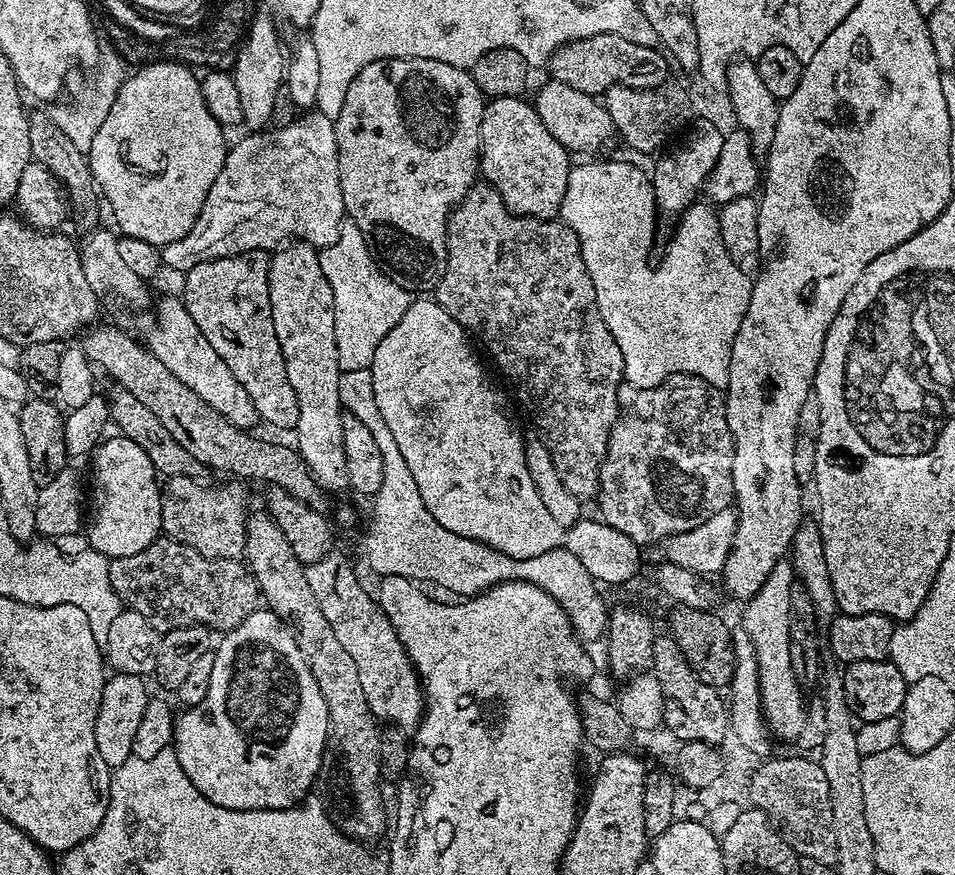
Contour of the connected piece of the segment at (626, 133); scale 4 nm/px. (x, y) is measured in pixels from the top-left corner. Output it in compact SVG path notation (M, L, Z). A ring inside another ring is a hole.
M615 84L603 97L602 103L608 109L613 129L634 151L659 153L669 143L667 140L671 138L672 131L680 127L683 129L689 123L687 94L680 88L668 87L641 90Z

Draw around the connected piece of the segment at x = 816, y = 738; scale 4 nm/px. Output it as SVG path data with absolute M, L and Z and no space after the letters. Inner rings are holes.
M780 574L769 578L758 591L749 599L744 612L742 626L750 634L752 645L756 650L757 680L760 688L760 702L765 725L769 726L773 734L799 746L803 751L810 752L819 749L825 738L825 714L823 707L816 706L807 712L804 710L804 698L800 688L800 681L793 672L790 662L791 636L789 626L790 602L788 592L791 591L792 580L789 576ZM778 591L781 594L778 594Z

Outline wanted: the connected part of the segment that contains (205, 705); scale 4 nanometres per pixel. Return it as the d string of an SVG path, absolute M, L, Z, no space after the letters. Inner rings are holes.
M267 610L254 611L250 618L219 637L214 648L214 671L210 674L210 690L206 690L206 698L202 698L198 706L184 708L181 713L176 716L174 751L182 770L186 770L186 778L190 778L190 782L194 782L197 790L210 802L230 810L282 810L295 808L313 791L320 774L320 763L328 737L328 707L322 690L318 690L318 682L314 682L314 674L306 658L302 658L302 650L298 650L298 642L294 642L294 634L274 613Z

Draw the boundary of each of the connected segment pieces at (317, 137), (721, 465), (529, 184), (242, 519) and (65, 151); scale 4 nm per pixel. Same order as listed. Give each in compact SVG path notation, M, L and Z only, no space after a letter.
M305 112L290 126L244 136L229 147L194 226L178 242L160 248L165 269L187 274L202 262L243 252L271 253L293 238L317 250L338 242L346 213L338 174L336 125L326 114Z
M667 376L653 388L635 388L627 382L618 391L620 415L610 430L608 449L600 467L599 519L626 534L637 546L656 544L702 522L733 503L734 442L726 422L725 393L697 376Z
M498 96L489 99L484 105L482 126L480 127L480 167L479 175L502 198L502 202L511 212L519 216L533 216L539 220L550 220L560 215L562 198L566 194L566 182L570 167L570 152L559 144L542 124L535 107L527 104L527 99L518 96Z
M169 476L163 481L160 493L163 535L215 560L240 560L244 555L246 522L250 511L248 496L244 493L245 485L228 482L232 484L220 484L215 488L204 483L185 476Z
M33 111L29 115L30 148L35 163L46 166L65 191L65 197L69 203L71 219L83 229L89 232L99 225L100 196L89 170L89 164L85 151L74 144L74 140L66 134L63 125L57 124L42 112Z

